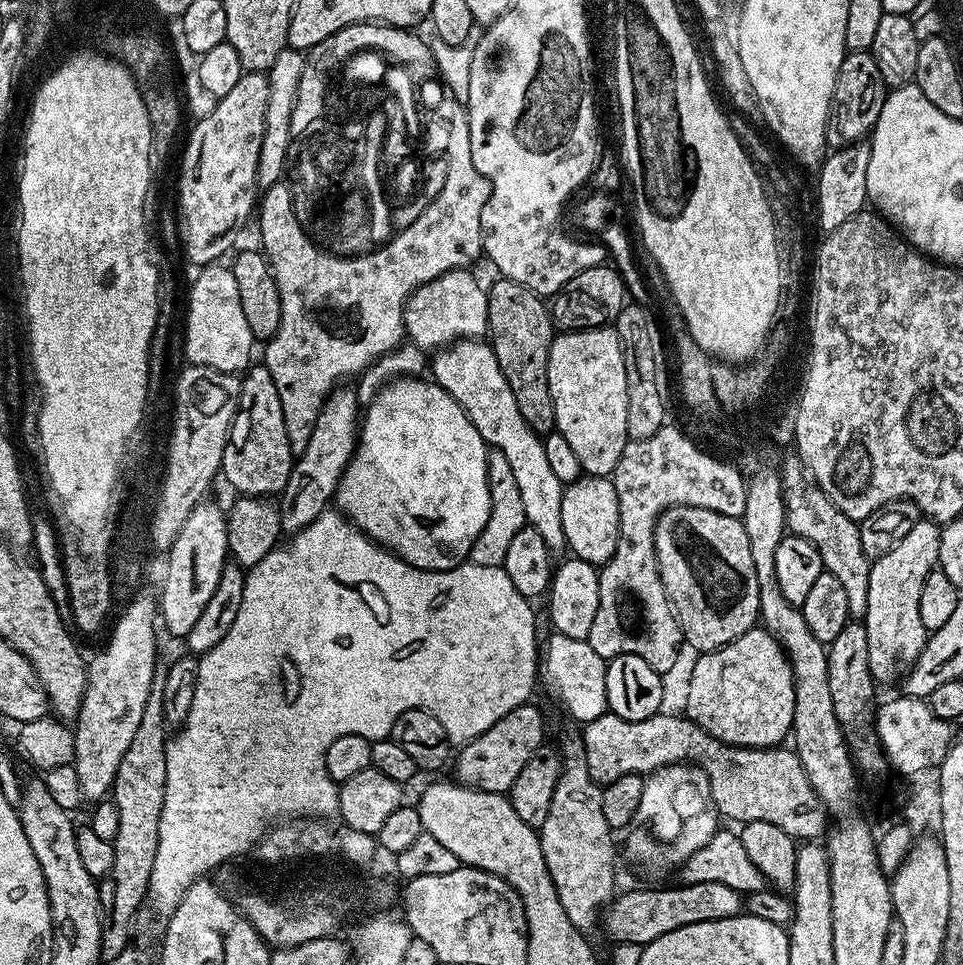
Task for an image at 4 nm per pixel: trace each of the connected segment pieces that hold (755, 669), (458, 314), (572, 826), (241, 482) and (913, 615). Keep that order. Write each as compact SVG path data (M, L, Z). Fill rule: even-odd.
M763 626L752 628L742 634L742 638L734 638L734 642L724 648L701 652L695 659L692 677L688 680L688 697L684 700L683 711L687 719L695 720L702 730L735 748L775 748L789 739L794 718L792 667L779 640L775 640Z
M451 268L446 274L415 288L404 307L404 330L407 339L420 350L439 350L457 340L483 337L489 331L485 285L476 281L472 270Z
M579 731L568 732L561 738L558 743L558 751L560 753L560 777L554 786L554 798L550 798L550 814L546 815L546 820L542 822L538 829L540 834L540 845L542 846L542 854L546 858L546 866L550 870L550 878L554 882L554 890L558 892L558 902L562 902L562 910L566 910L566 915L570 917L570 922L574 922L574 926L581 930L589 930L588 928L597 927L598 921L602 916L602 909L613 899L616 888L616 852L618 856L618 844L612 841L614 829L607 824L605 815L602 814L602 788L594 782L594 778L590 778L590 770L586 766L586 746L584 745L583 735Z
M256 362L243 373L240 381L240 406L228 432L228 444L220 463L222 476L228 479L233 493L241 496L275 497L284 491L292 473L294 457L286 438L286 422L282 418L282 402L270 370Z
M921 518L913 528L887 554L872 561L870 570L870 595L862 621L866 642L870 646L870 674L877 685L903 681L908 671L916 665L922 654L929 632L922 626L918 615L918 598L922 586L931 572L938 568L938 544L941 525L935 520Z

